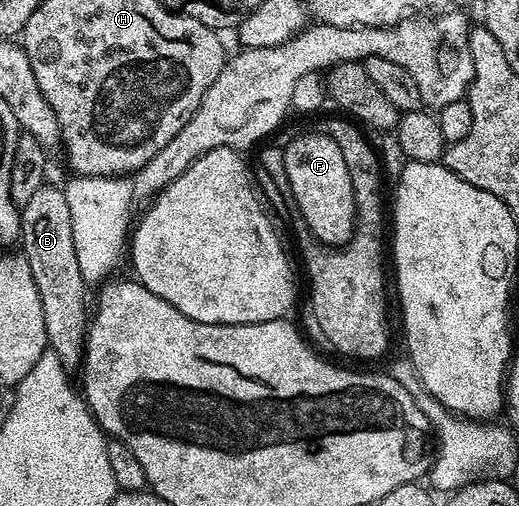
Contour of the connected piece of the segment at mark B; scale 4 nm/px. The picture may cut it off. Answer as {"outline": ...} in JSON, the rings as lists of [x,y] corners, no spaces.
{"outline":[[[45,182],[29,202],[21,206],[19,218],[21,254],[33,270],[37,294],[41,294],[41,314],[45,314],[45,334],[48,349],[68,370],[78,369],[83,362],[89,327],[87,279],[77,266],[77,250],[73,246],[73,222],[69,218],[69,202],[65,202],[63,188]]]}

